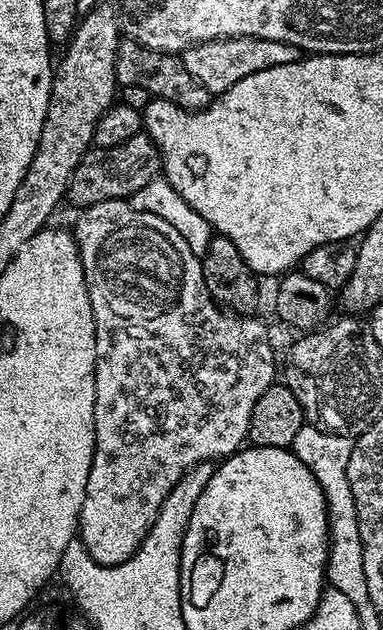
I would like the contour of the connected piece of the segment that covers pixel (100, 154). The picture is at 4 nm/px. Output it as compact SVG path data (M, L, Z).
M142 133L131 137L125 153L124 159L117 149L93 147L86 151L79 165L75 165L75 173L71 173L71 181L65 190L68 202L73 202L77 209L84 209L108 199L128 200L129 196L143 189L147 181L158 178L163 167L161 155L148 135Z

